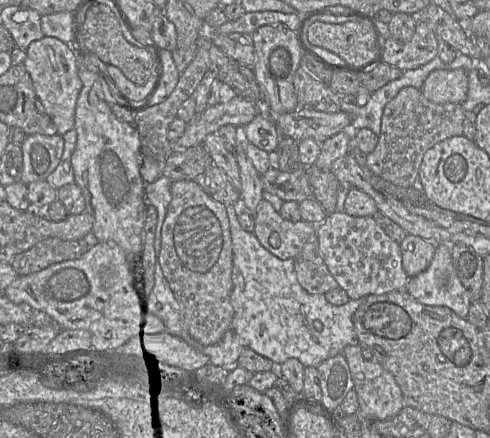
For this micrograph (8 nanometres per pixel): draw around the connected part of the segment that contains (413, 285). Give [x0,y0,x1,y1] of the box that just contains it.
[405,245,471,318]

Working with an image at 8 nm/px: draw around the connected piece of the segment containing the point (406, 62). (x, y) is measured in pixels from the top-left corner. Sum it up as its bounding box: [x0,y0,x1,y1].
[379,21,438,71]

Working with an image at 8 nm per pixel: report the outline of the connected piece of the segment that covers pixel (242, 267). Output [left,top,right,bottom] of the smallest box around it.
[145,175,363,368]

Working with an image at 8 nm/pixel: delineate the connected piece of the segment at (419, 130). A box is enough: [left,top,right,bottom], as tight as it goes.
[366,88,464,187]

